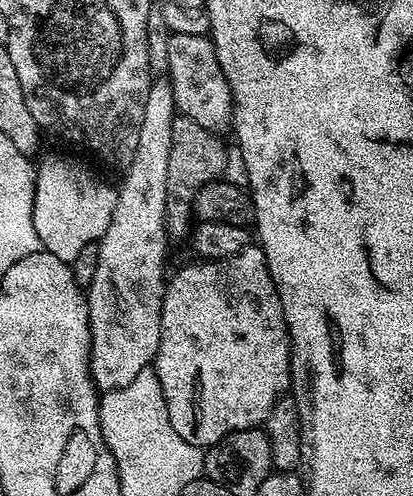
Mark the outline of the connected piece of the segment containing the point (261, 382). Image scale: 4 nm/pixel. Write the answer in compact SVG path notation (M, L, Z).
M250 246L239 254L228 256L226 260L201 260L181 268L168 277L161 311L161 337L155 361L155 371L159 378L159 386L163 386L163 398L167 402L167 414L171 418L171 426L175 426L175 434L183 438L183 442L191 442L191 446L208 450L227 438L232 432L259 428L268 420L271 410L277 401L286 395L291 384L291 349L289 347L289 331L283 314L281 299L277 293L275 282L269 273L265 251L260 246Z

